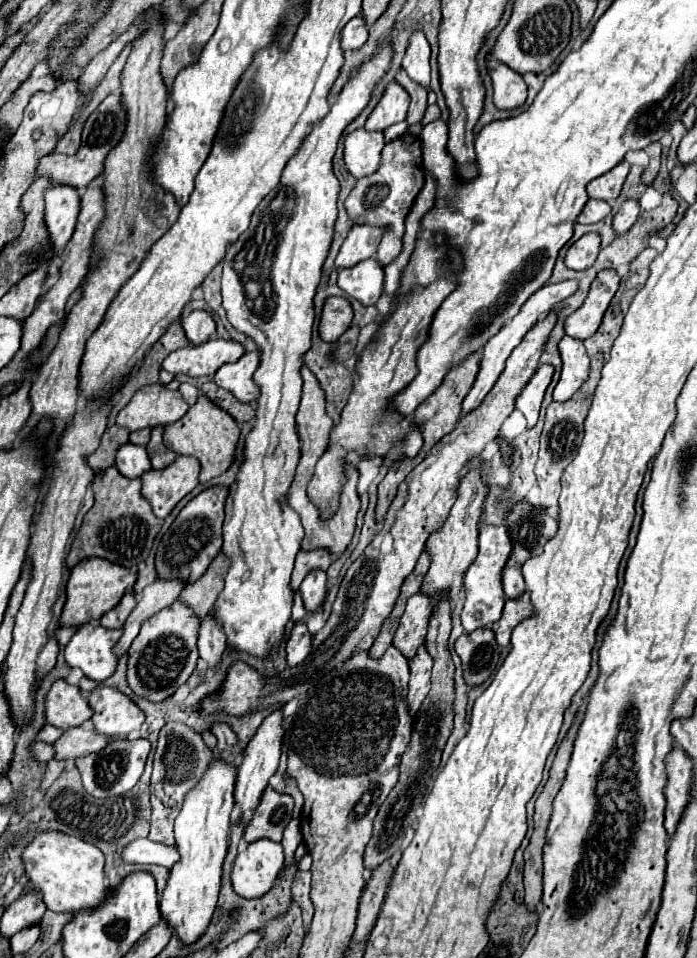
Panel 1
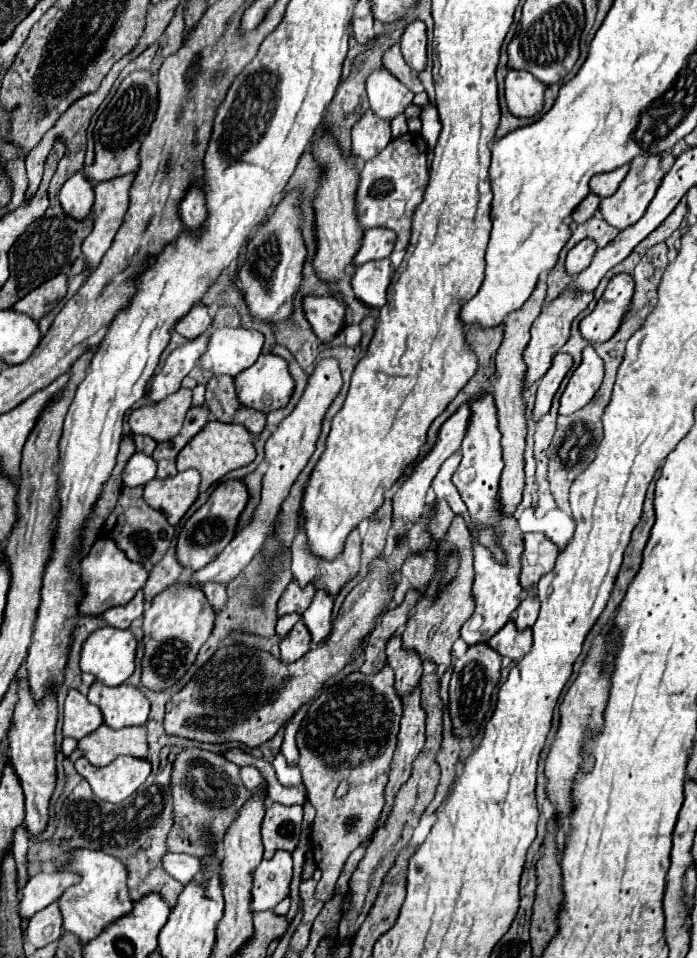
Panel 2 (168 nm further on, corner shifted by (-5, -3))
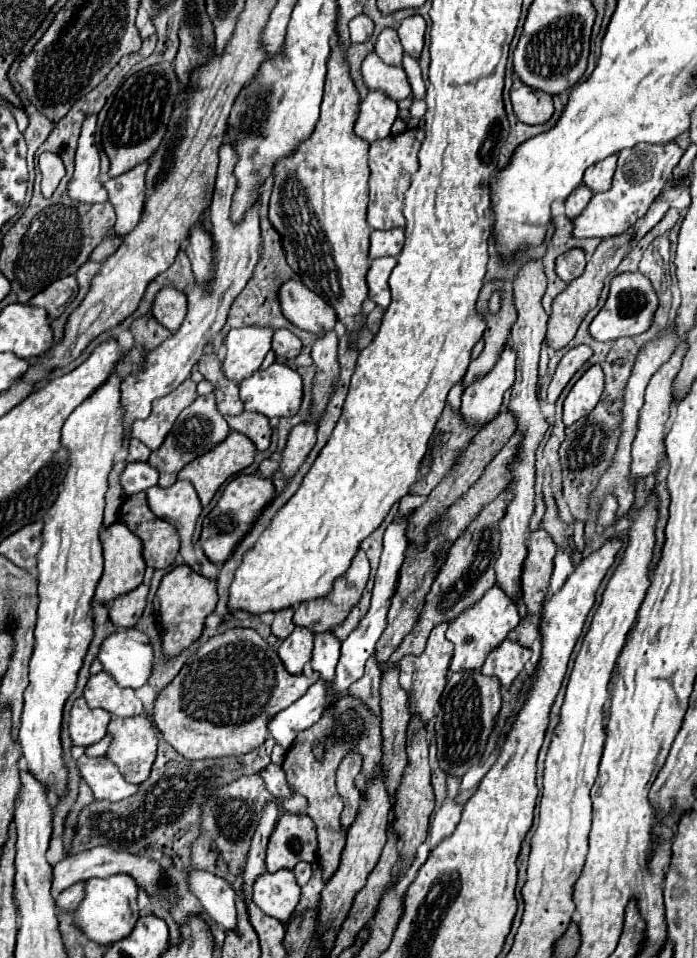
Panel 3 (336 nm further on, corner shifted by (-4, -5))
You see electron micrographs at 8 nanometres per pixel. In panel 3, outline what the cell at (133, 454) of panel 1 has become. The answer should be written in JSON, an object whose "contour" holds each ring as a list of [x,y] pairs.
{"contour":[[[129,462],[121,474],[121,486],[127,496],[147,490],[157,484],[157,470],[147,462]]]}

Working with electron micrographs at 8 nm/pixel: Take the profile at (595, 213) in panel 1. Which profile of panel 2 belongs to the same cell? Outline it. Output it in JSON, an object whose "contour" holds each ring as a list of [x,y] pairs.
{"contour":[[[590,192],[590,194],[576,206],[576,210],[572,212],[572,218],[574,218],[578,224],[584,224],[586,220],[590,220],[590,218],[596,214],[598,204],[600,204],[600,198]]]}

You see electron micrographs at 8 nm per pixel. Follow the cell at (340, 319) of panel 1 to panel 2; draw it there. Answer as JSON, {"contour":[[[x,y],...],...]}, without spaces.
{"contour":[[[304,296],[302,308],[322,342],[330,342],[344,326],[344,306],[334,296]]]}

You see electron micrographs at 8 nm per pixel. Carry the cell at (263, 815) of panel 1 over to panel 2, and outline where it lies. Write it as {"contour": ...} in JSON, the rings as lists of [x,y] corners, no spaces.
{"contour":[[[272,804],[266,808],[266,816],[262,820],[262,844],[264,858],[270,860],[276,850],[294,852],[300,840],[302,830],[302,806],[282,806]]]}

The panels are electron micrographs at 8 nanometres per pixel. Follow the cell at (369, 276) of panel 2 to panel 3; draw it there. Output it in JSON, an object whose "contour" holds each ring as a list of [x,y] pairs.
{"contour":[[[377,258],[371,262],[371,268],[367,272],[367,288],[369,288],[369,300],[373,300],[377,306],[387,308],[391,302],[387,278],[391,270],[395,268],[397,258]]]}

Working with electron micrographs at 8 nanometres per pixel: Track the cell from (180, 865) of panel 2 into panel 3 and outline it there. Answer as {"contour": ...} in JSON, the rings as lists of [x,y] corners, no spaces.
{"contour":[[[191,868],[187,872],[189,890],[195,892],[207,914],[221,924],[225,930],[233,930],[237,924],[235,916],[235,890],[229,882],[205,870]]]}

